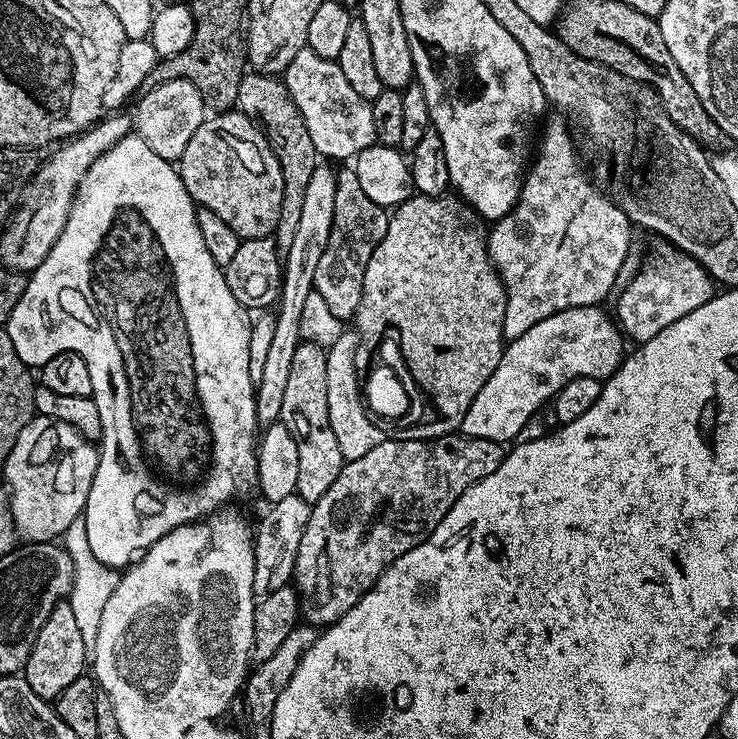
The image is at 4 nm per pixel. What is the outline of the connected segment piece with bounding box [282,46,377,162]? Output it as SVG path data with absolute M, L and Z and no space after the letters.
M305 46L294 54L294 62L290 62L288 69L282 73L282 79L321 157L332 162L348 162L377 143L371 103L363 100L354 91L354 86L346 82L346 74L342 74L337 61L322 58L322 54L314 54L314 50Z

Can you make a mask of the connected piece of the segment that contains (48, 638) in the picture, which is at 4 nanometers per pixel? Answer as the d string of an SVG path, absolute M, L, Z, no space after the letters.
M67 602L54 606L50 618L42 626L34 646L30 650L30 658L22 669L25 682L38 694L38 698L55 702L78 677L85 675L86 665L90 660L90 650L82 642L82 630L78 630L78 621L74 619L74 610L70 610Z

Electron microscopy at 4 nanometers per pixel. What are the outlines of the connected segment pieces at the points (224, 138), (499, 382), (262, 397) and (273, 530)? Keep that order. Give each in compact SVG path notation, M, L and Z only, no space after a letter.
M239 110L209 115L182 150L178 171L197 206L214 210L230 230L245 240L272 236L282 210L282 170L268 140Z
M603 307L591 308L567 308L550 318L542 318L526 334L522 334L515 342L509 343L504 350L504 359L500 361L500 367L490 374L483 392L470 402L470 410L464 415L463 435L474 438L486 438L507 442L515 441L520 435L522 426L535 414L545 407L544 404L551 401L574 378L594 378L605 381L613 376L626 355L626 337L618 327L617 321L611 315L603 312Z
M317 163L310 183L306 185L306 199L302 202L302 215L298 221L298 231L294 233L294 242L290 242L290 246L282 258L280 298L274 312L276 319L274 338L271 339L270 350L267 351L262 380L254 388L256 423L260 426L274 424L280 420L282 397L286 390L286 382L290 379L290 366L294 362L294 350L298 350L298 346L302 342L300 335L302 309L307 296L314 290L314 274L318 271L318 261L326 250L326 242L330 242L330 230L334 226L336 174L337 169L331 163Z
M293 494L267 510L269 512L261 518L260 525L254 528L254 594L257 598L274 594L274 590L282 590L293 583L298 546L302 543L302 534L306 534L312 505Z

